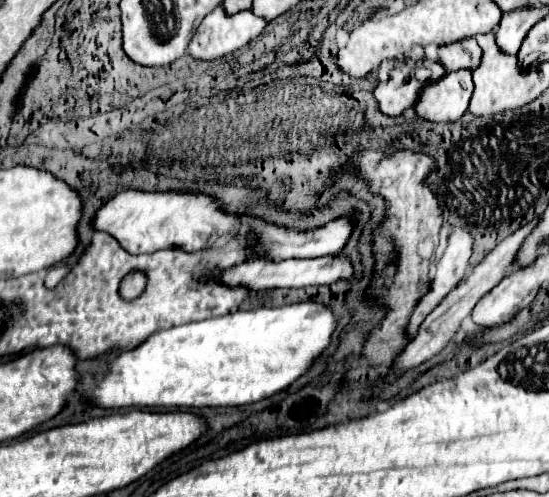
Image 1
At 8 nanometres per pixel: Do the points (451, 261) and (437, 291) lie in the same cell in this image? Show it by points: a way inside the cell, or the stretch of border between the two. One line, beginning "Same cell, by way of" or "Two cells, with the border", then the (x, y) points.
Same cell, by way of (444, 276)

